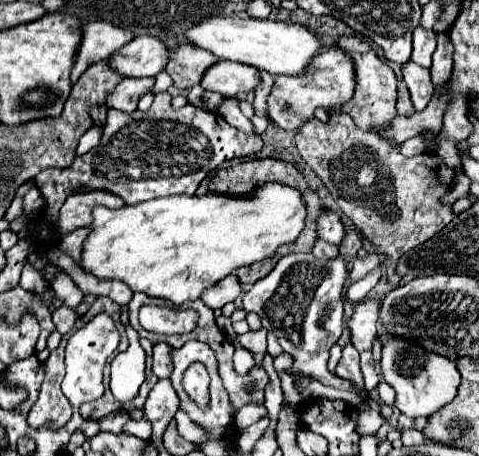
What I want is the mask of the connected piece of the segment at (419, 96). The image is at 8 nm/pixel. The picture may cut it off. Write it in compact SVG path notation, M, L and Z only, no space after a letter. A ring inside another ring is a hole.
M413 60L403 64L403 80L411 92L411 100L415 110L423 110L427 102L433 96L433 82L431 82L431 70L417 66Z

